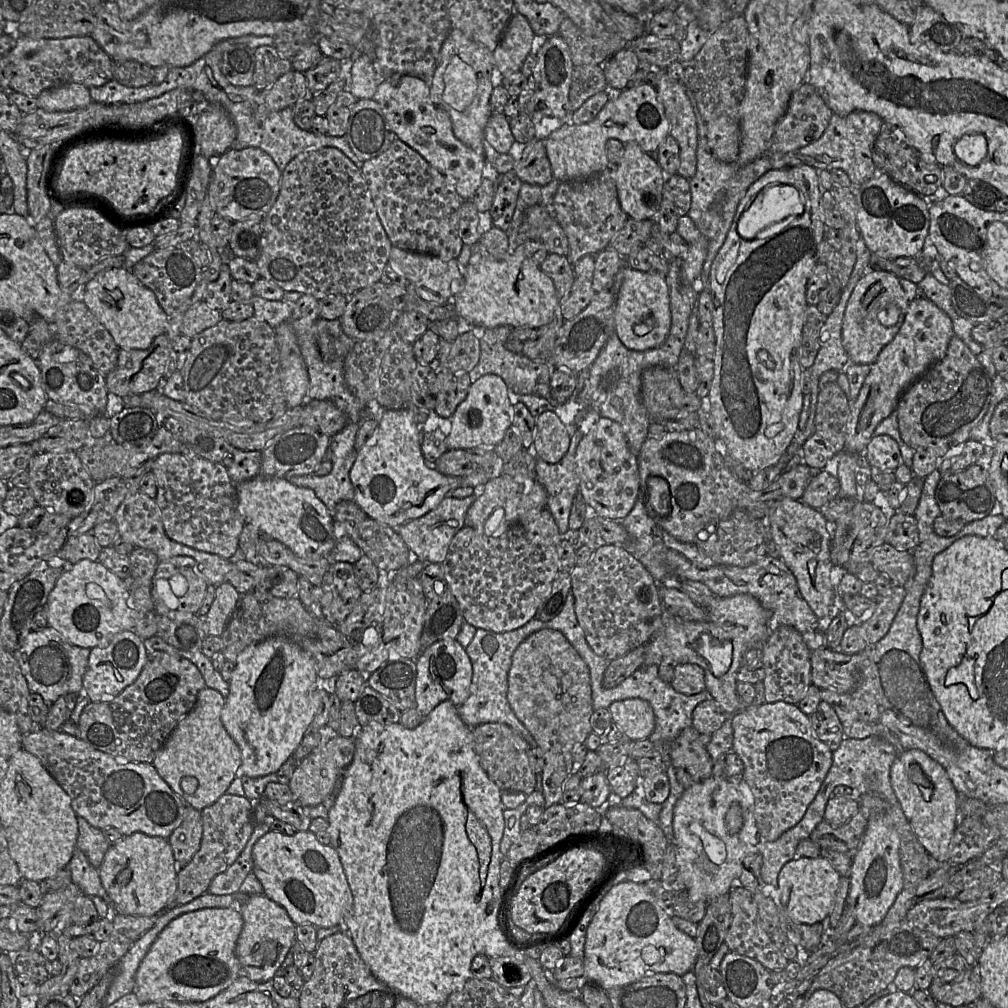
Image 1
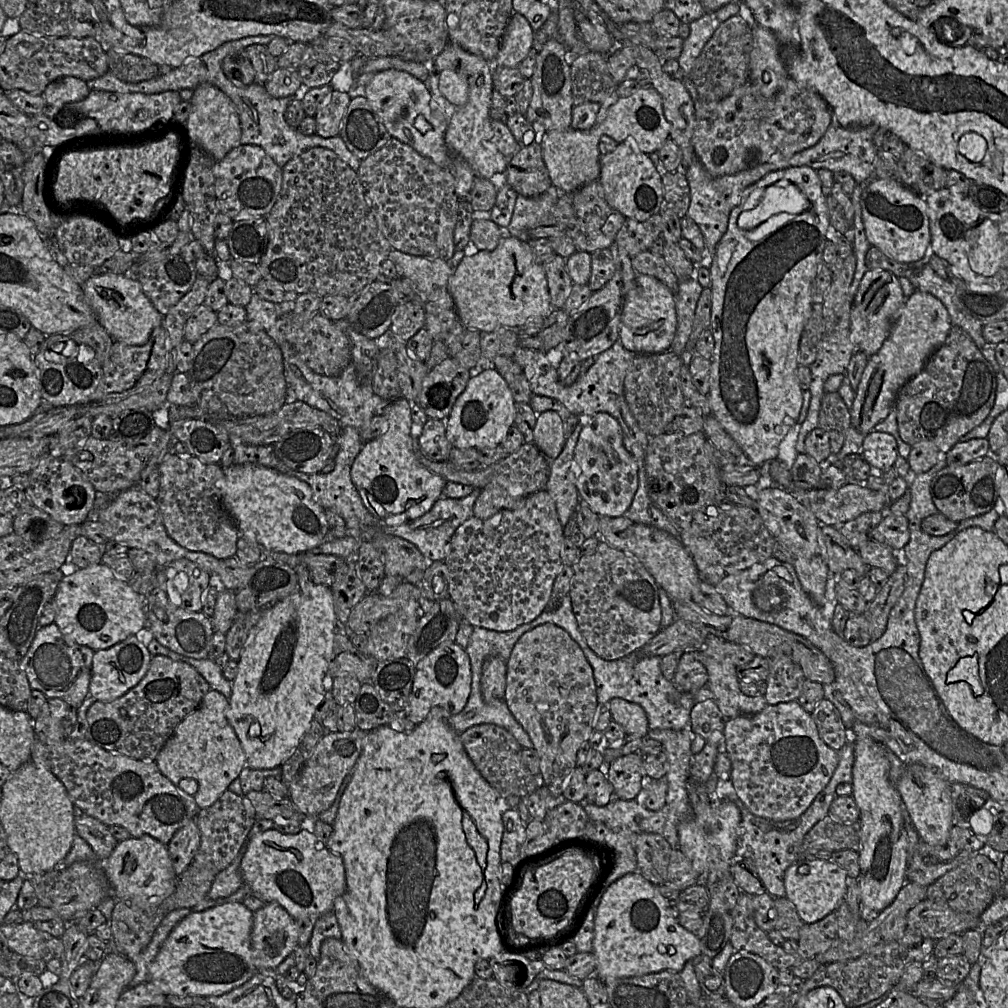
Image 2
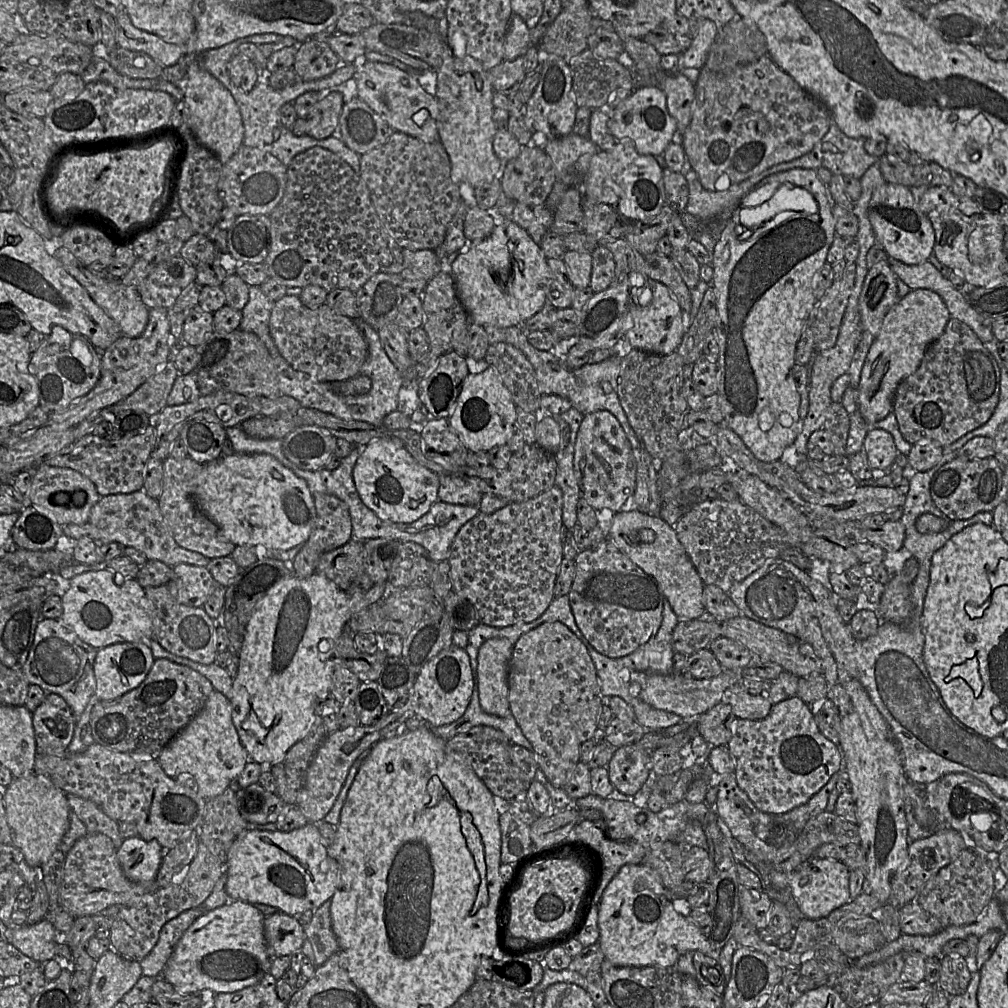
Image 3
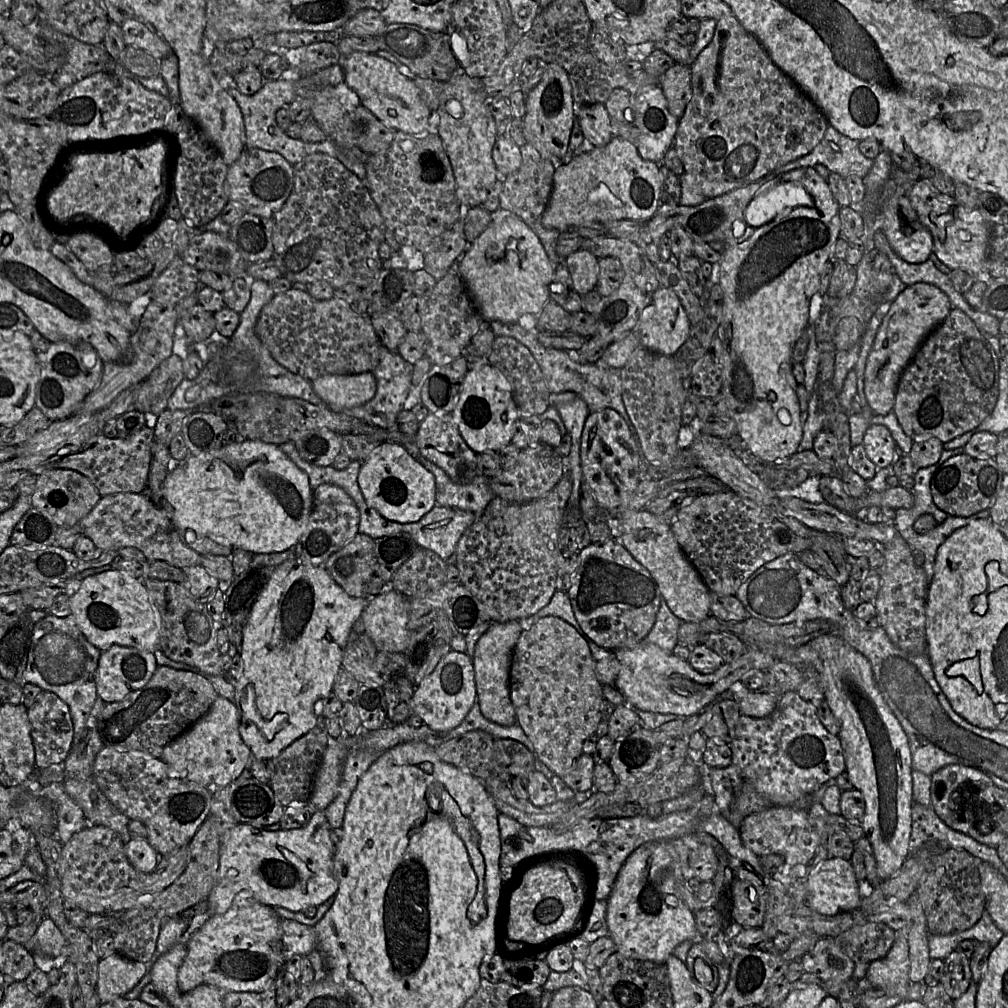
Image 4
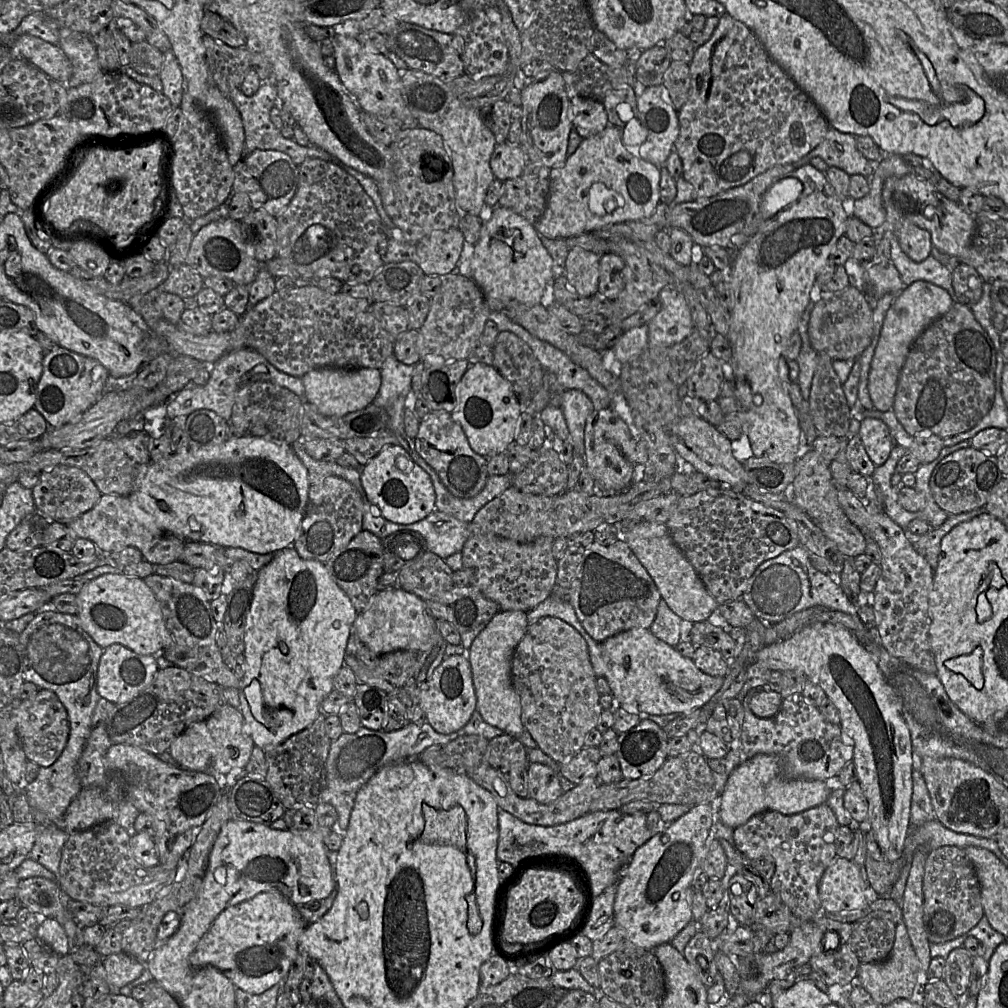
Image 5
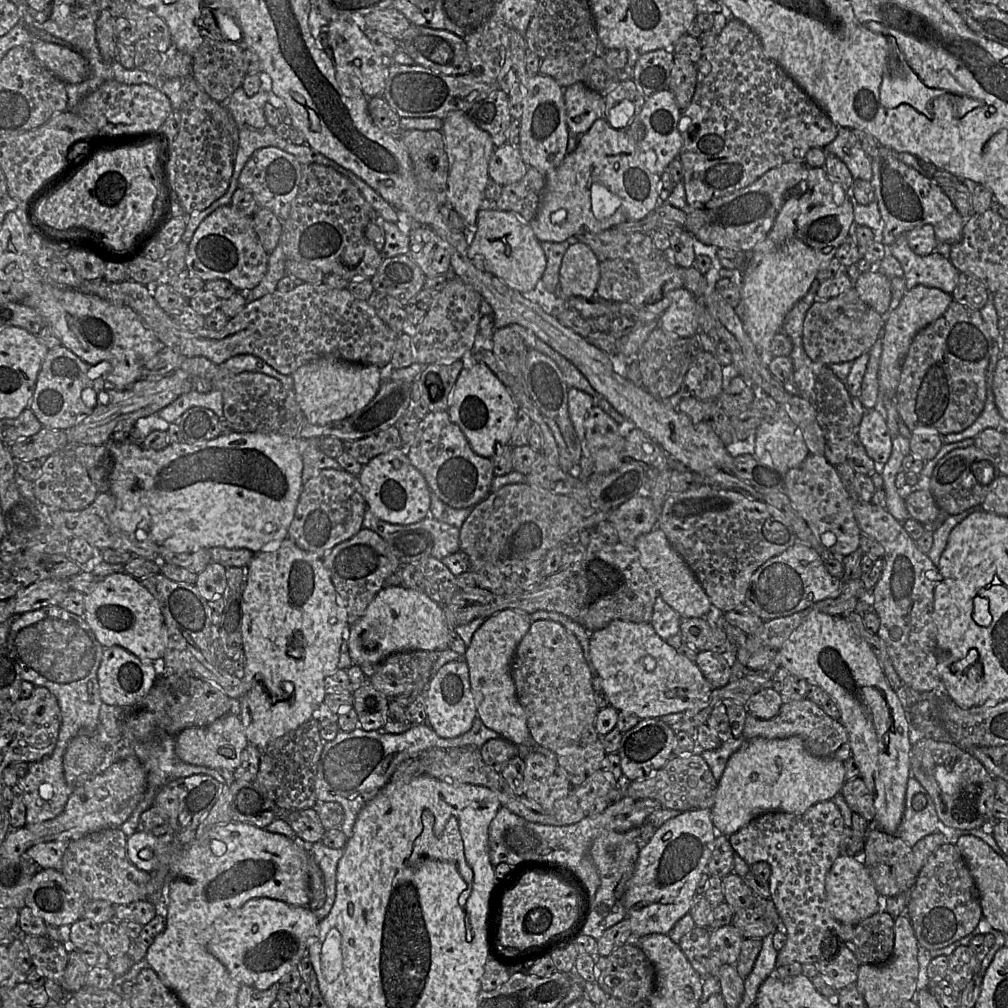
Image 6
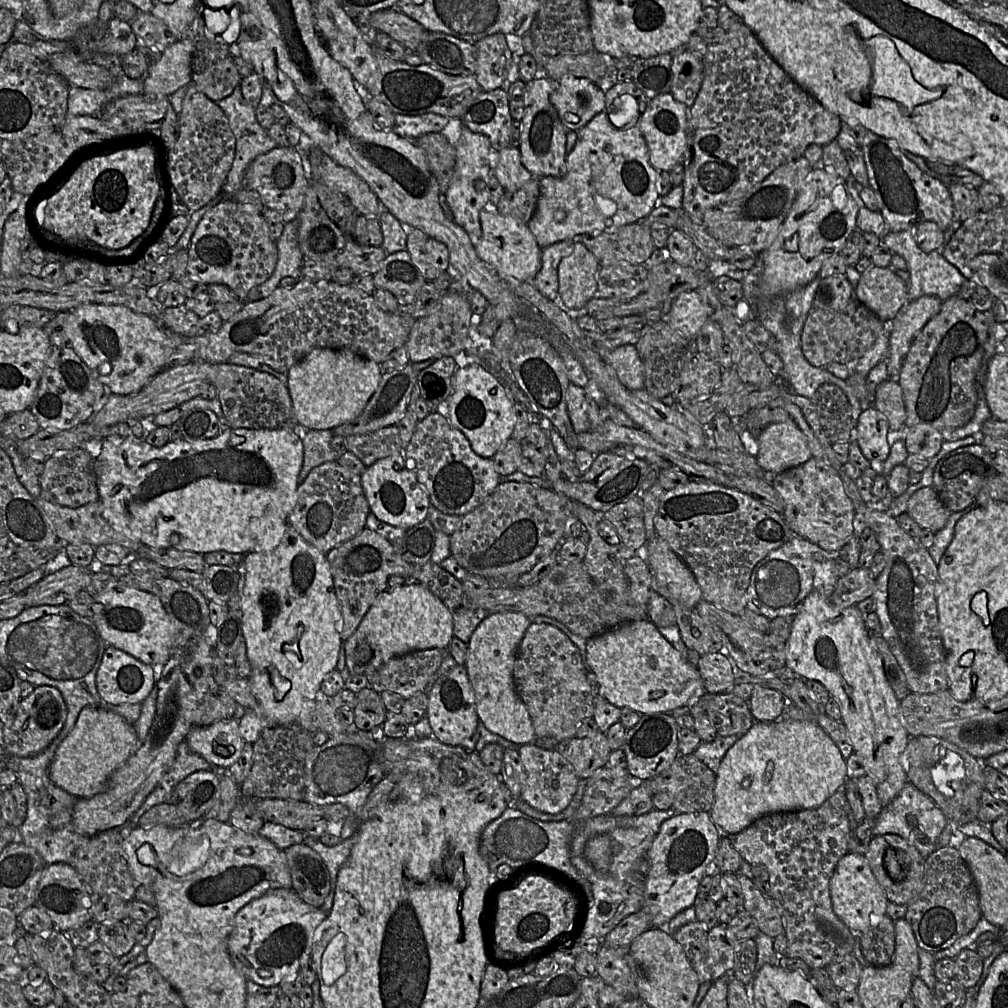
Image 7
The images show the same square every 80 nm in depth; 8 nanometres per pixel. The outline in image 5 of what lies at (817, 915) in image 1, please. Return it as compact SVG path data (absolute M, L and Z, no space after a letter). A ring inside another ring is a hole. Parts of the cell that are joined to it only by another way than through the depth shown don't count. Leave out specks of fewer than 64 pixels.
M838 856L825 869L818 894L823 910L832 914L864 909L872 900L862 869Z

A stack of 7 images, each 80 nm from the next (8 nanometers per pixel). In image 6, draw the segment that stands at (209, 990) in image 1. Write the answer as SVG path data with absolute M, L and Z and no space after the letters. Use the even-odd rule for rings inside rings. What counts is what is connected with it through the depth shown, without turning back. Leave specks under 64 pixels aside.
M253 898L239 909L228 912L216 921L216 929L208 943L208 951L228 970L241 985L267 990L288 973L307 954L311 935L320 920L305 906L294 906L272 898Z

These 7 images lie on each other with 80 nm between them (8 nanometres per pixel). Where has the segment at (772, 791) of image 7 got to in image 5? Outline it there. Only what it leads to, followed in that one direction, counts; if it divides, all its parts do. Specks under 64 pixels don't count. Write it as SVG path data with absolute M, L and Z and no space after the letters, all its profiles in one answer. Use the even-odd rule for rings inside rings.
M756 755L737 766L719 796L718 819L732 829L746 823L752 816L777 811L793 815L827 801L831 789L824 780L785 778L782 775L782 759L775 755Z

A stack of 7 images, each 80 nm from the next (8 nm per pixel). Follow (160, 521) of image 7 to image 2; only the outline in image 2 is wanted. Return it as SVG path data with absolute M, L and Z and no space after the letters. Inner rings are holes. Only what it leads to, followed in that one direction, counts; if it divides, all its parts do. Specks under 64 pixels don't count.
M234 463L225 468L221 503L235 521L239 533L244 537L254 538L266 552L304 553L326 541L328 526L325 510L314 501L309 485L277 470L253 463Z

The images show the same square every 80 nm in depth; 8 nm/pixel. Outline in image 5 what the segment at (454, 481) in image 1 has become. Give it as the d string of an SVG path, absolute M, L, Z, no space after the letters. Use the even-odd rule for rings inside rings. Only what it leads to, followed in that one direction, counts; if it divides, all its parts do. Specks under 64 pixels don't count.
M399 444L386 446L362 466L360 479L366 499L390 522L409 525L435 510L435 492L430 476Z

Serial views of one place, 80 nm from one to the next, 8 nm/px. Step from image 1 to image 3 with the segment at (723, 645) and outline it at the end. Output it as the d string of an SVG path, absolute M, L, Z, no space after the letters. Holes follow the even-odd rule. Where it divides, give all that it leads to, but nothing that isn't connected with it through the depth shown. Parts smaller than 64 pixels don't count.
M734 683L727 689L724 701L730 704L737 718L750 720L764 719L773 706L766 694L752 695L739 683Z

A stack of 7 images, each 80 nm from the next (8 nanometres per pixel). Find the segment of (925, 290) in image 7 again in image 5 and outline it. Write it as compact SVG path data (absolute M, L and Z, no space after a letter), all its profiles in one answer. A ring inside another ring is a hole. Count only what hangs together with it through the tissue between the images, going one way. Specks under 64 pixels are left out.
M897 238L891 239L890 257L906 287L916 281L926 281L945 289L957 302L952 283L952 271L932 255L921 262L911 260L901 249Z

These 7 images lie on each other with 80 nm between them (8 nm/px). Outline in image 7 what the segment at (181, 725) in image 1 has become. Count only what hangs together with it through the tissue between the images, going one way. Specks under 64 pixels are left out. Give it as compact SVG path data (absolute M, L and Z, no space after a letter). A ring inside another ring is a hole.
M236 718L195 726L187 734L186 741L192 752L223 768L229 768L239 759L246 742L239 732Z

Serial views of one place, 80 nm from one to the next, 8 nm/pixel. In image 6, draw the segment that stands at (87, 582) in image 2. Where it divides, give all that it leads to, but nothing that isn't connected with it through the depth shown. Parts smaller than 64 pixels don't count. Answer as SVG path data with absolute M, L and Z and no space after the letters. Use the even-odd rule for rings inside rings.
M127 573L104 577L85 595L83 618L104 647L120 646L146 663L155 664L166 650L166 626L157 599Z

